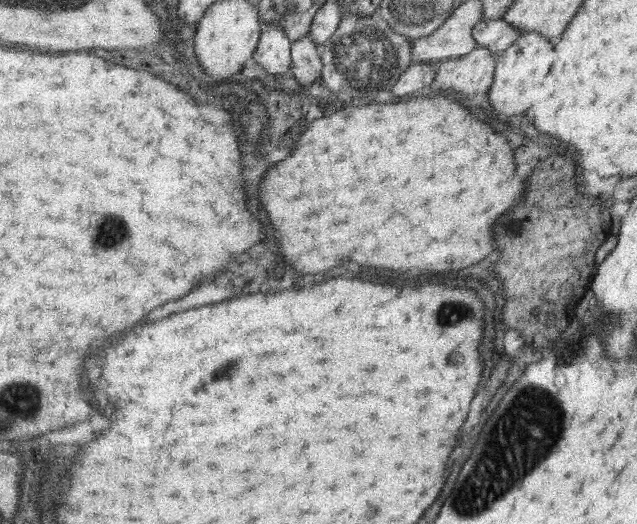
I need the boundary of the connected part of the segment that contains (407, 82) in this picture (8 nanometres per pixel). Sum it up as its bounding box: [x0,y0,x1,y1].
[392,62,439,96]

